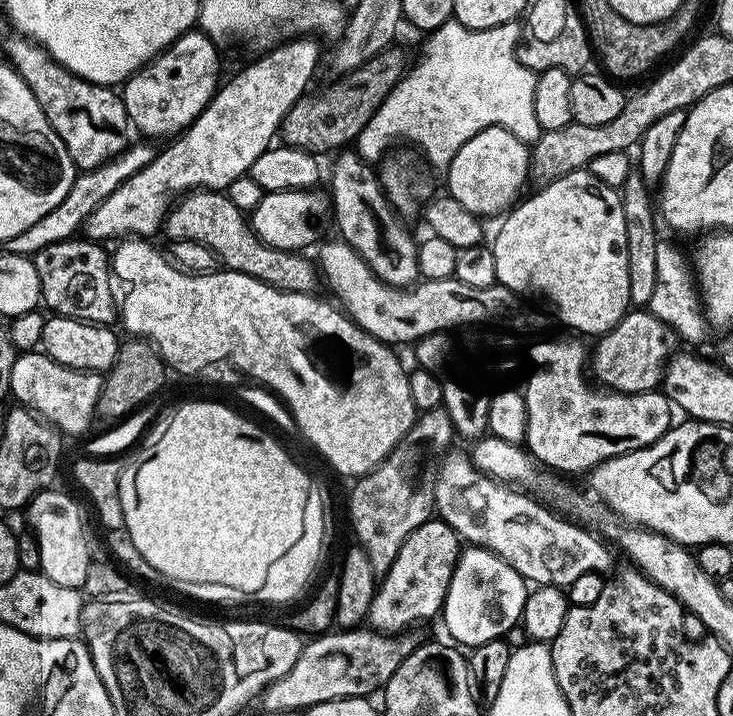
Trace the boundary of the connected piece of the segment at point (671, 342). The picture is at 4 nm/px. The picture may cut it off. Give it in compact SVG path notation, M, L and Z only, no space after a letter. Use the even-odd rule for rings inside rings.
M629 310L618 326L604 333L595 344L596 349L590 352L591 379L614 392L638 394L654 392L661 387L664 370L677 351L678 337L666 322L660 321L650 311Z

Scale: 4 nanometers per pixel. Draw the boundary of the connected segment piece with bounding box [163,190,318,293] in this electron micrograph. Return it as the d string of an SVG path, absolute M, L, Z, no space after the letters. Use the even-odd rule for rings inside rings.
M197 190L187 193L173 203L172 211L168 213L163 231L168 232L169 241L196 240L205 244L216 256L217 261L227 271L250 274L262 282L284 292L307 292L318 284L318 268L315 263L307 260L307 255L299 251L287 252L266 246L258 238L251 223L246 219L245 213L230 202L230 198L220 190Z

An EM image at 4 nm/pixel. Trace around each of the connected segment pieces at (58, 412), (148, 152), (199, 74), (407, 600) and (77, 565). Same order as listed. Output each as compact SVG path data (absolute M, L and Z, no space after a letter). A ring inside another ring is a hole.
M40 350L19 353L10 374L11 399L48 421L65 437L82 435L91 426L92 419L97 419L96 407L103 385L101 373L62 366Z
M129 143L127 150L102 166L81 171L70 186L70 194L66 194L66 198L62 198L62 202L58 202L58 206L54 206L50 214L42 214L42 218L38 218L34 226L29 226L27 230L22 230L22 234L10 238L6 245L7 251L32 258L38 250L54 246L54 242L73 239L83 229L86 218L90 218L90 214L94 214L94 210L98 210L98 206L102 206L102 202L106 202L106 198L110 198L110 194L114 194L114 190L118 190L118 186L122 186L126 178L138 174L142 166L146 166L156 157L157 149L148 145L151 143L140 143L144 144Z
M189 30L139 72L128 77L122 85L122 95L131 127L135 131L137 128L144 138L172 138L189 128L222 83L219 51L216 41L205 32Z
M433 518L418 526L418 530L414 530L414 534L410 534L410 538L402 542L402 550L398 550L398 558L394 558L394 566L390 566L390 570L379 581L374 598L370 602L367 627L377 632L400 634L416 626L419 620L428 620L431 616L439 617L461 551L462 539L444 520Z
M45 490L39 492L34 499L29 502L26 509L28 524L31 535L35 536L40 551L39 571L44 573L50 582L58 582L58 586L70 586L71 588L83 589L86 582L86 570L90 563L88 557L88 536L84 533L84 516L80 513L80 504L72 496L67 496L64 492L57 490Z

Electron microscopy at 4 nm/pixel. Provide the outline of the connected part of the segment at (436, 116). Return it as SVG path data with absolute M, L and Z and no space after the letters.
M453 18L447 20L442 27L427 33L428 45L424 48L424 57L409 67L398 82L398 86L394 86L394 90L386 98L386 102L382 102L374 118L366 122L362 134L354 141L355 151L360 153L362 159L376 162L393 145L404 141L419 149L433 169L446 170L454 154L458 154L458 150L462 150L462 146L470 142L474 134L487 128L505 128L524 144L529 146L535 144L541 133L538 118L534 118L534 86L537 73L522 66L522 62L516 56L520 30L521 25L516 22L478 30L462 26Z

